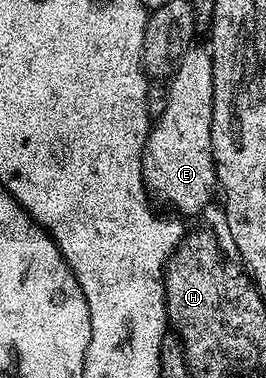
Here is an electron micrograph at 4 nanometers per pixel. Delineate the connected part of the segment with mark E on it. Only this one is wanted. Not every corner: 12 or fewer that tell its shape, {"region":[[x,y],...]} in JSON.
{"region":[[189,48],[144,147],[144,183],[181,217],[218,192],[214,66]]}

